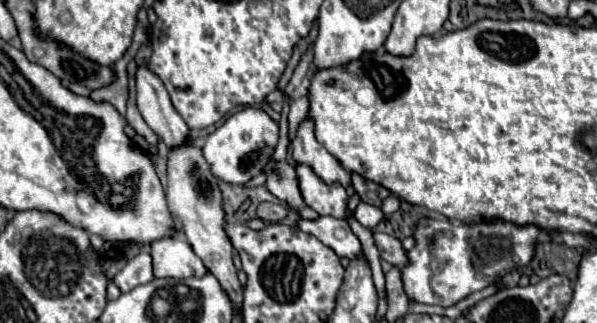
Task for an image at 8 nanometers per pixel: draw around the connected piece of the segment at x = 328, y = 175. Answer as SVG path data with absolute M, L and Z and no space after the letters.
M305 119L299 125L297 137L291 143L291 151L293 151L293 159L299 165L311 167L313 173L327 185L333 185L333 183L341 183L343 187L351 185L351 173L345 171L339 165L339 161L315 139L311 119Z

